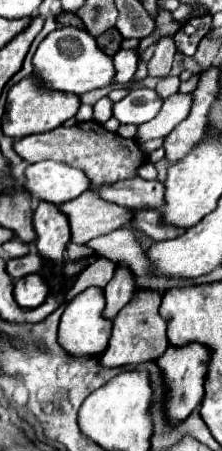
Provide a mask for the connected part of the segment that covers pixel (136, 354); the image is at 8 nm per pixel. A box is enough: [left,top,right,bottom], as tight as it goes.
[101,289,169,367]

